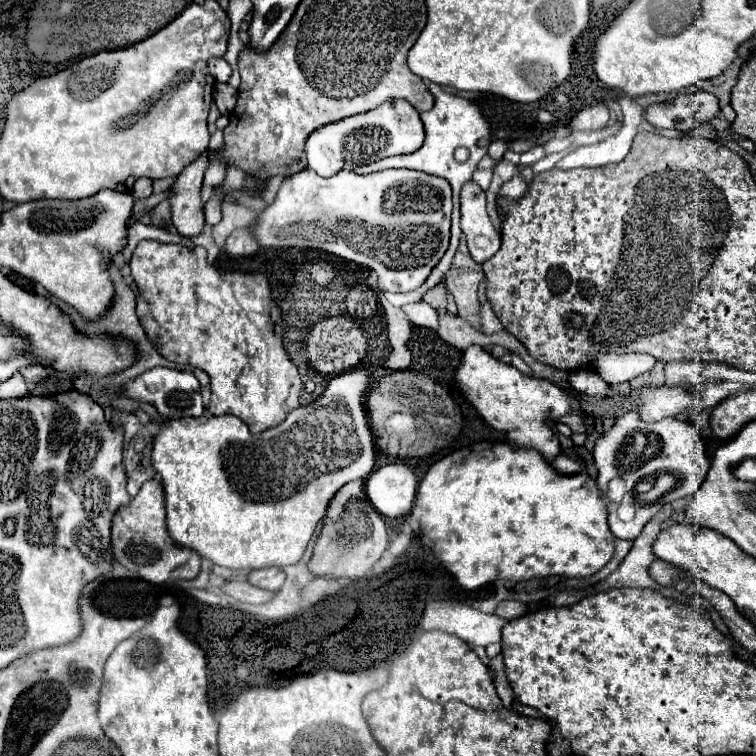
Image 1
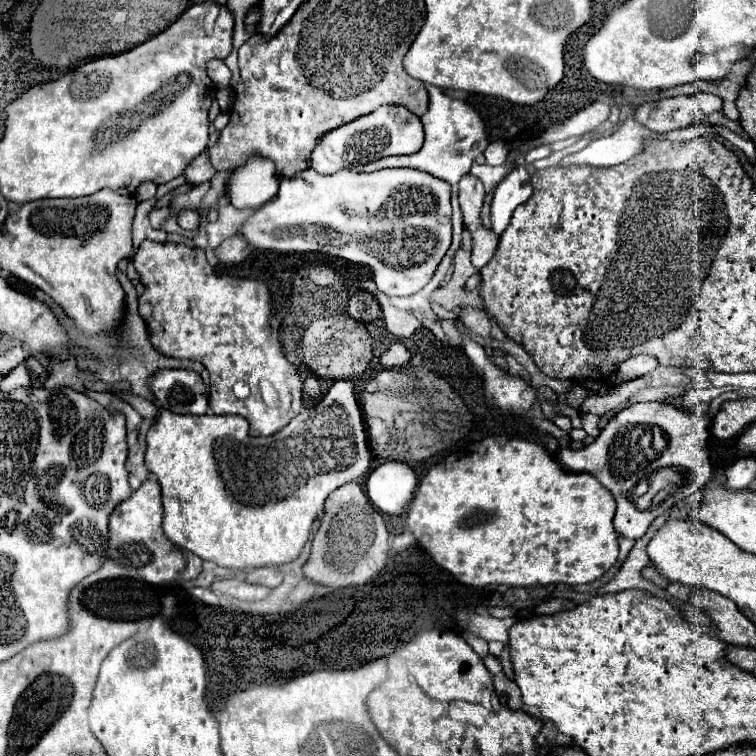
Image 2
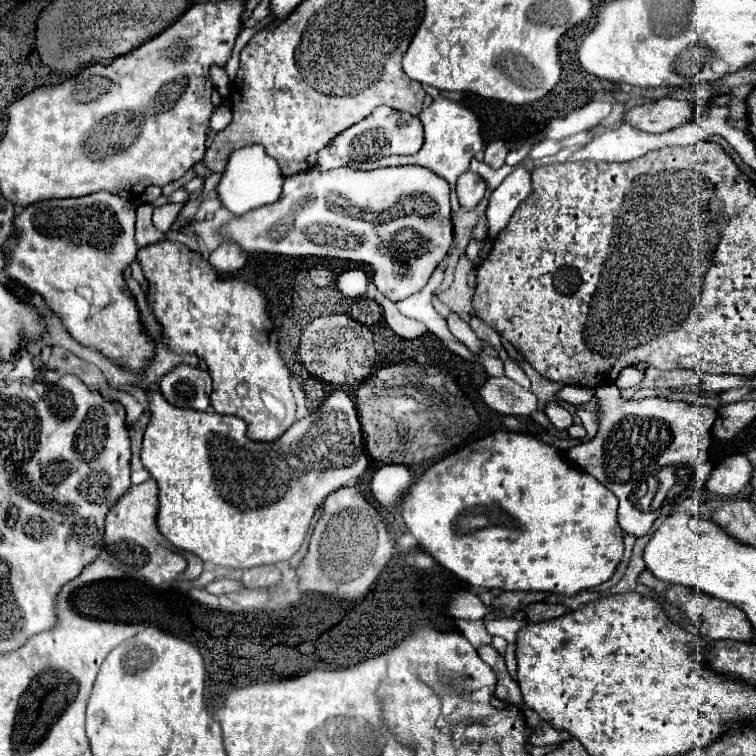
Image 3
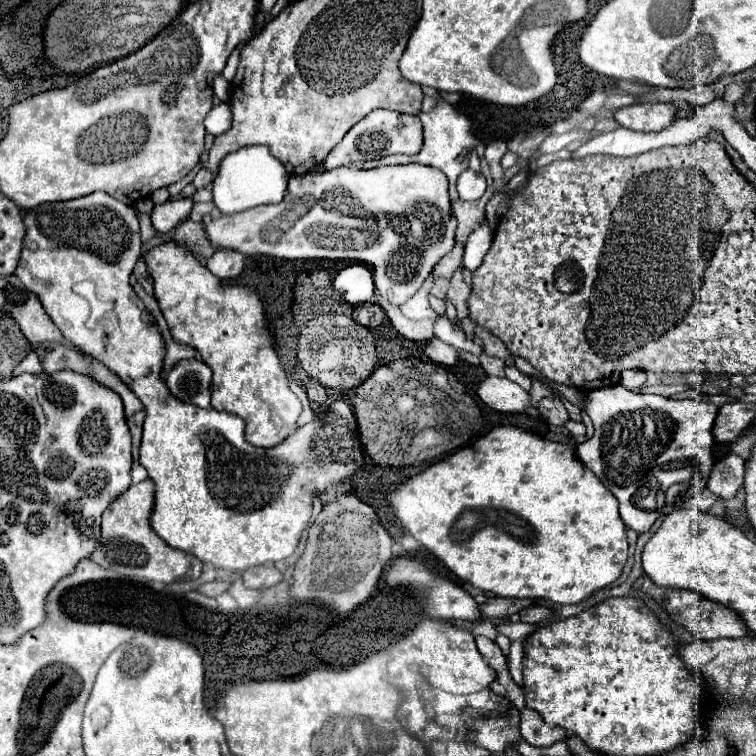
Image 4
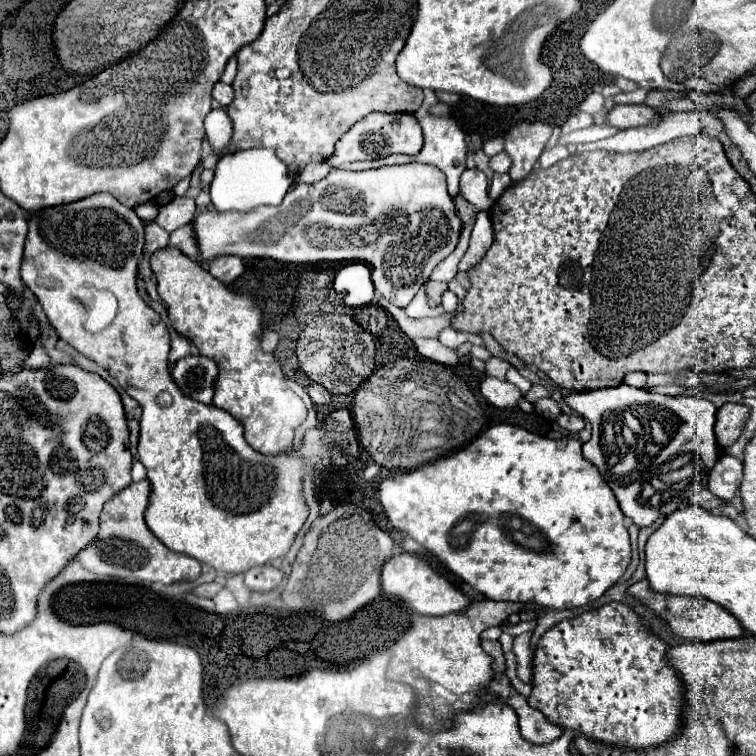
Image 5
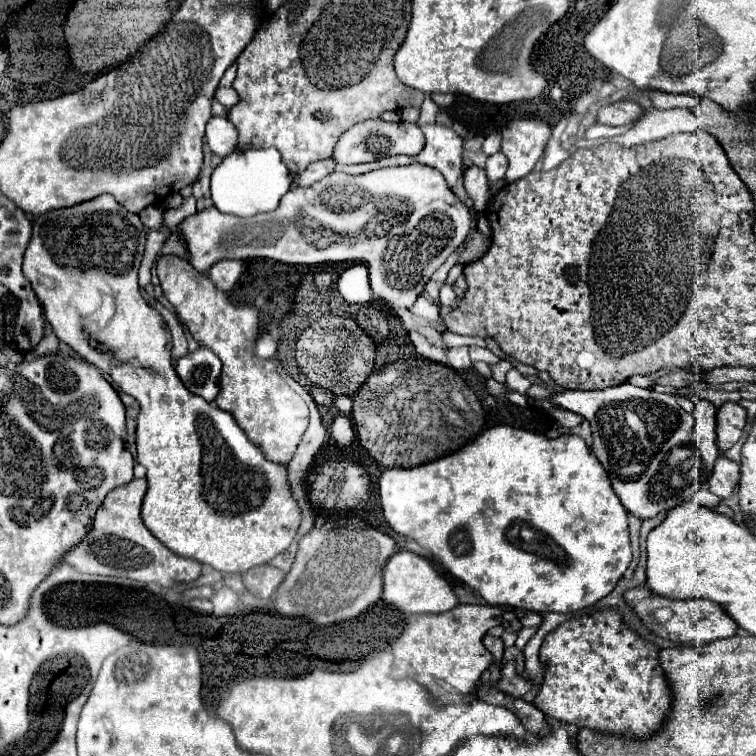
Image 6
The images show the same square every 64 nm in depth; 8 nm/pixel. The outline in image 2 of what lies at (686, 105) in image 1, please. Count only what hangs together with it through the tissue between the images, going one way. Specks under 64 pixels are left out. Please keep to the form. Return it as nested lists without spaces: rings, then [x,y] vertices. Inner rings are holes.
[[[694,94],[646,102],[634,110],[634,120],[652,132],[668,132],[700,122],[706,114],[722,110],[722,98],[714,94]]]

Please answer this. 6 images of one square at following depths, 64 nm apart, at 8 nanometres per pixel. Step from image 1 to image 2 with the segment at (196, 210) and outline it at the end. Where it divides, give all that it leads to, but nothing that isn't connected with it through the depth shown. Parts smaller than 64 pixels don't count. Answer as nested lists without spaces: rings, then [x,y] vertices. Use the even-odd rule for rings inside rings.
[[[202,152],[202,156],[200,158],[196,158],[196,160],[192,160],[192,164],[186,168],[186,178],[188,178],[188,182],[192,182],[192,184],[200,184],[200,182],[206,182],[206,180],[210,180],[212,176],[214,176],[214,168],[212,168],[212,164],[208,164],[208,154],[206,152]],[[186,208],[186,210],[182,210],[178,214],[178,222],[186,230],[196,230],[200,226],[200,214],[196,210],[192,210],[192,208]]]

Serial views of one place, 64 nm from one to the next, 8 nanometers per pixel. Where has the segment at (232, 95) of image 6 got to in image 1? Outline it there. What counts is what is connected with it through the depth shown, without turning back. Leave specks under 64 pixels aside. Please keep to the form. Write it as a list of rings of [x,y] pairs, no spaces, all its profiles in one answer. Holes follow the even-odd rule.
[[[224,58],[208,60],[208,70],[216,78],[216,82],[228,82],[230,74],[232,74],[232,68],[228,66],[228,62]]]

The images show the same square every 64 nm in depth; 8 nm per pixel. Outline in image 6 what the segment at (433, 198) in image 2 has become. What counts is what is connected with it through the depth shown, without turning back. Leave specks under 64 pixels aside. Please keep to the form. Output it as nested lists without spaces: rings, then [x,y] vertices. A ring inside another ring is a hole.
[[[422,164],[382,168],[362,176],[348,176],[344,172],[332,172],[312,186],[294,186],[280,200],[280,206],[274,212],[238,218],[232,214],[220,212],[216,206],[204,208],[174,230],[188,248],[188,262],[200,272],[206,274],[212,264],[220,260],[246,260],[246,258],[270,258],[282,264],[292,266],[310,266],[324,262],[360,262],[368,268],[372,292],[400,308],[410,308],[416,298],[422,294],[430,276],[444,264],[444,260],[458,250],[466,240],[472,222],[478,218],[478,212],[460,200],[446,184],[444,176]]]

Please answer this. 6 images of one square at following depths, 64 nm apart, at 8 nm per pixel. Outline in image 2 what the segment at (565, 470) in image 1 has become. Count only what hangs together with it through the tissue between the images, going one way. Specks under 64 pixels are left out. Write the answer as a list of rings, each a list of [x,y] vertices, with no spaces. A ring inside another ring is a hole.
[[[638,402],[628,408],[618,410],[602,428],[600,436],[580,448],[580,450],[562,450],[558,452],[558,460],[564,468],[574,472],[588,472],[602,486],[606,486],[616,502],[614,528],[618,534],[626,538],[642,538],[652,524],[654,518],[660,516],[660,510],[668,508],[676,500],[682,500],[694,494],[698,488],[706,486],[712,478],[712,462],[708,454],[708,436],[710,436],[710,414],[708,412],[688,412],[674,404],[666,402]],[[660,468],[676,468],[678,470],[678,488],[672,498],[668,498],[656,510],[638,510],[630,500],[630,492],[638,486],[638,482],[650,478],[652,472]]]

